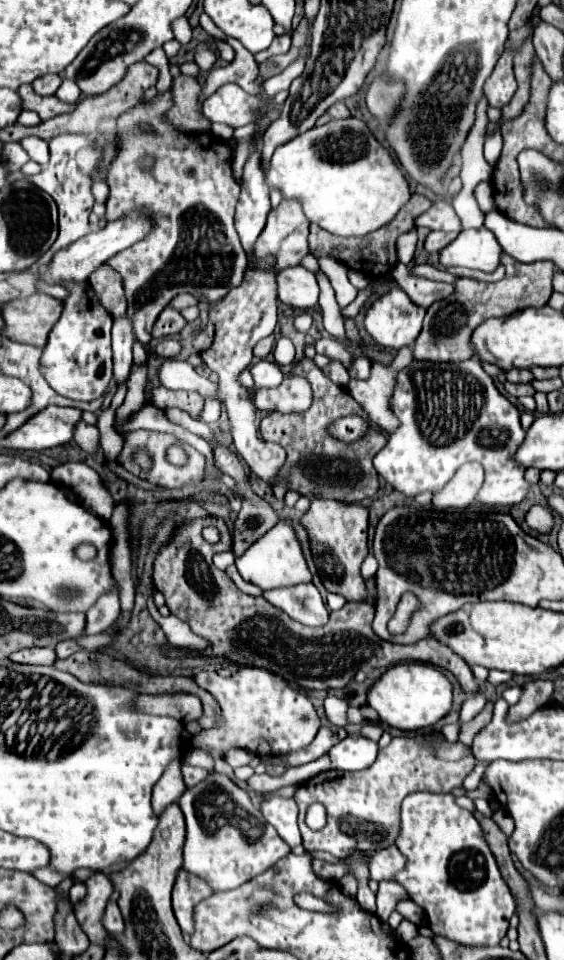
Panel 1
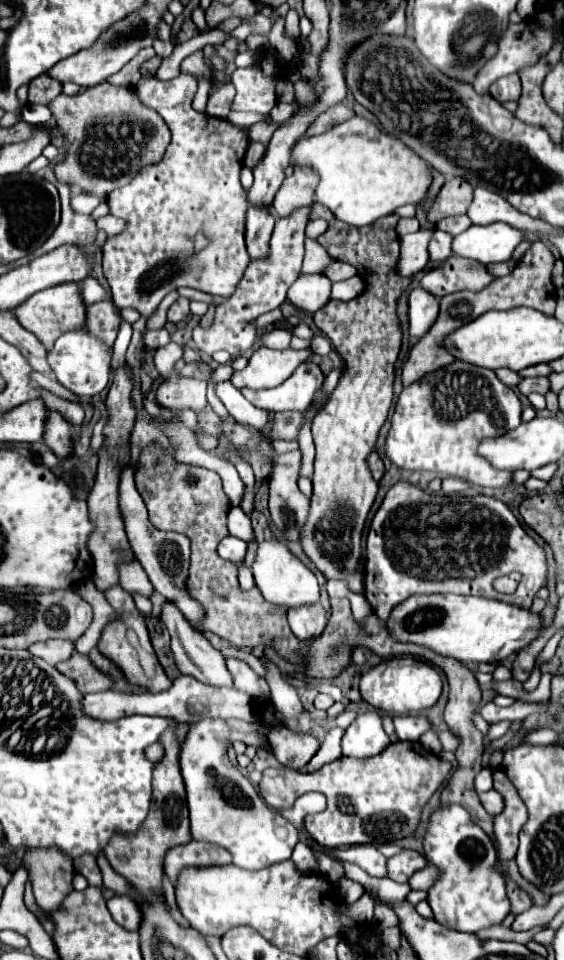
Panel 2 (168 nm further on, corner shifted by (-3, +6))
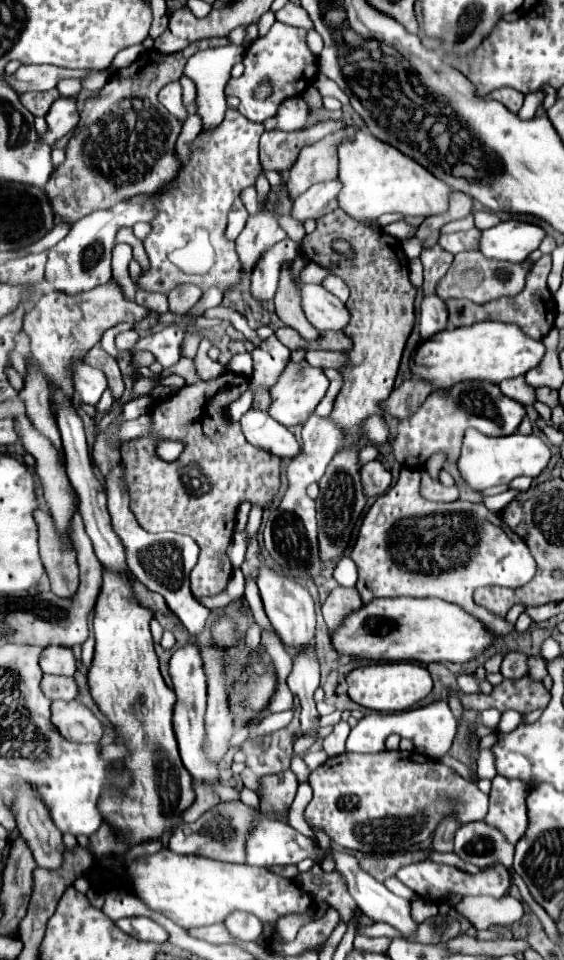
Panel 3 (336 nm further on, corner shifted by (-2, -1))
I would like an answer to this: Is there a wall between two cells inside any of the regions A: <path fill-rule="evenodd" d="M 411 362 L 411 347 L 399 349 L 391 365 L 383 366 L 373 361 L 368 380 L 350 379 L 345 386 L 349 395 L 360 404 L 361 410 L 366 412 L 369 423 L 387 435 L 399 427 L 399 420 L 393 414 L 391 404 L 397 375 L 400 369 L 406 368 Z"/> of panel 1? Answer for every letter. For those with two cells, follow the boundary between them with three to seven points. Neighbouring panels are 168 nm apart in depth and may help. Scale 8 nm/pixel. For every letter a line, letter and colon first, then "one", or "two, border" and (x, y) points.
A: one

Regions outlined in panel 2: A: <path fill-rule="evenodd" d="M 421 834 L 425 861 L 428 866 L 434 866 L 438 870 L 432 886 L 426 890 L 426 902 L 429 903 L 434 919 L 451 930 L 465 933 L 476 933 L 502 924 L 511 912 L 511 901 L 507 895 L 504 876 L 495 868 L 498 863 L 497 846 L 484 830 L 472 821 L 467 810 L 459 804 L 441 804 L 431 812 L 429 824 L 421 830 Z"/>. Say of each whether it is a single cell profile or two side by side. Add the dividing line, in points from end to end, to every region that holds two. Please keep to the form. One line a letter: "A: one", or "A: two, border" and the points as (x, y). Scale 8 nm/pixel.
A: one

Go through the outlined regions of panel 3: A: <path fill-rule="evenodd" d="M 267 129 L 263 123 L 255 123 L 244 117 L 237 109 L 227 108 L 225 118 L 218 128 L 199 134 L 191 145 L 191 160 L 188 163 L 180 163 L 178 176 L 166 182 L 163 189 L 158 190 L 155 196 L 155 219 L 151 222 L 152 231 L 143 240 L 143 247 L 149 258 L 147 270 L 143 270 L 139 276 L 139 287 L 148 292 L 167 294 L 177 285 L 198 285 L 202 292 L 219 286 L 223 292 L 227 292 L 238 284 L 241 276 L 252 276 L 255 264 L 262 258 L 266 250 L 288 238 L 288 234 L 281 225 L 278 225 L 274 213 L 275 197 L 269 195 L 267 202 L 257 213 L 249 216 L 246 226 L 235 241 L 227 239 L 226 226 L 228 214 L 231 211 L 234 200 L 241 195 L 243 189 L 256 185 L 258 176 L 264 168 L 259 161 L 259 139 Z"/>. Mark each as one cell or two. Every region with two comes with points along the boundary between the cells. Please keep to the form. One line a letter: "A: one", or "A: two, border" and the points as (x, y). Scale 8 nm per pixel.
A: two, border (235, 241), (237, 258), (240, 261), (244, 274)

